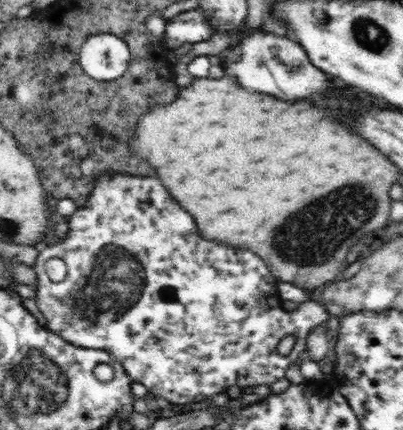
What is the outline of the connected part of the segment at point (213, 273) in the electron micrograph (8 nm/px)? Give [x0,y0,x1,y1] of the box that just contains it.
[34,175,330,405]

